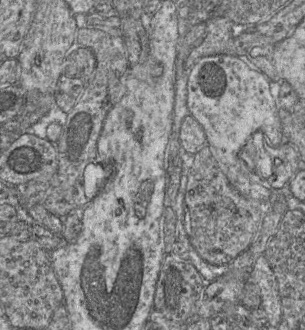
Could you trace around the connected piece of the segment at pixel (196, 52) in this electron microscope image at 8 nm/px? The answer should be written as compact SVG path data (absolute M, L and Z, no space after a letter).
M211 16L206 22L206 31L203 41L192 48L185 59L184 68L189 73L192 67L203 57L217 54L232 54L234 40L233 23L221 16Z

